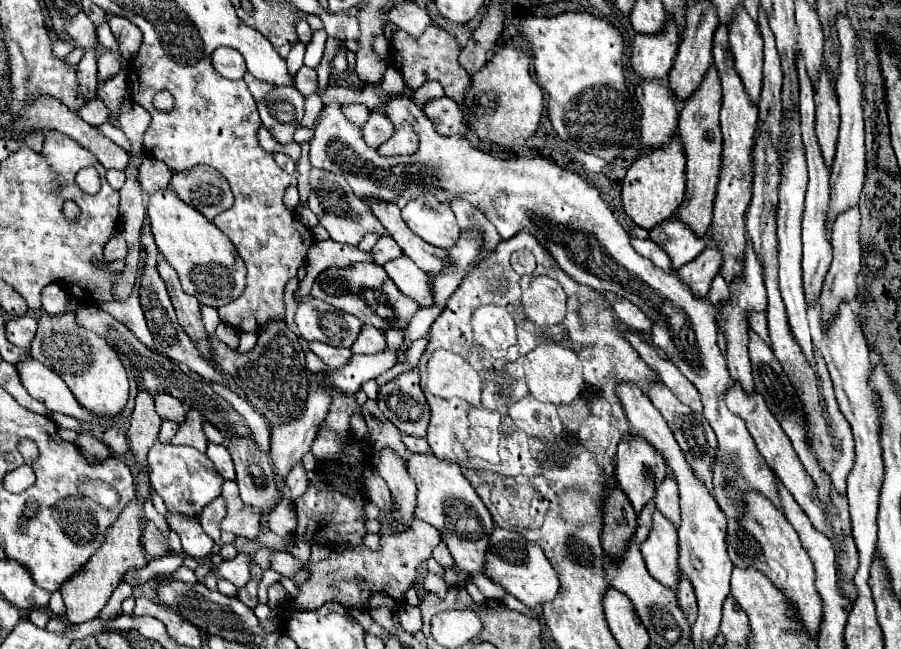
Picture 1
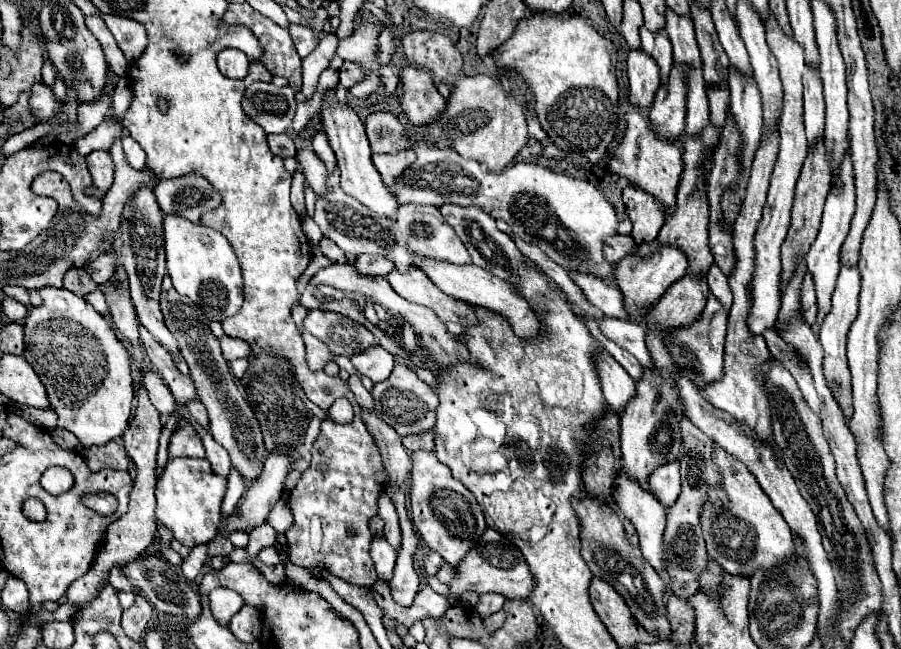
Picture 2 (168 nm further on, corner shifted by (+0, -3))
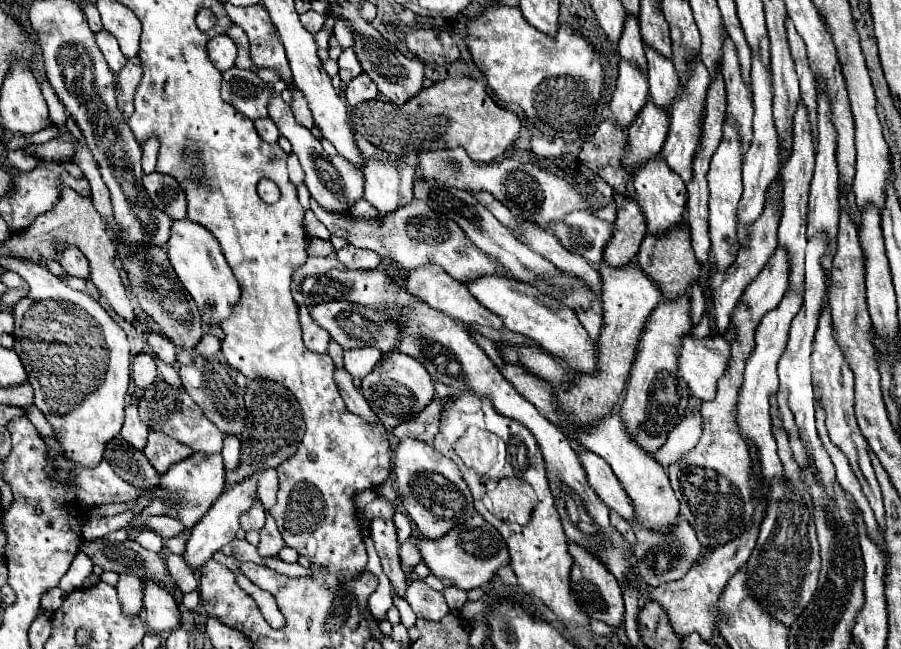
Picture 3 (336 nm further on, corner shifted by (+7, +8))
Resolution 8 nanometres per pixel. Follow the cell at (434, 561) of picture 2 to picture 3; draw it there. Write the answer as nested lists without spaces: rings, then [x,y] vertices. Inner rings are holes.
[[[408,537],[402,545],[400,545],[400,563],[402,565],[408,565],[408,567],[414,567],[414,565],[418,565],[420,561],[422,561],[422,557],[420,557],[420,551],[418,551],[418,547],[416,547],[416,543],[414,543],[414,539],[412,537]]]

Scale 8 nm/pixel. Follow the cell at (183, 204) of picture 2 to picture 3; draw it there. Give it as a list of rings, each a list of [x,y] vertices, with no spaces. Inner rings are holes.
[[[150,173],[144,175],[142,183],[160,211],[170,215],[170,219],[186,219],[186,195],[176,179],[160,173]]]

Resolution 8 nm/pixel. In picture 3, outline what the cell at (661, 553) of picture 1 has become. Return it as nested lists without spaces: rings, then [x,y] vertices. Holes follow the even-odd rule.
[[[576,445],[574,449],[586,471],[586,477],[590,479],[590,487],[594,487],[602,503],[606,503],[608,509],[614,509],[616,513],[620,513],[626,521],[632,521],[634,507],[630,505],[630,499],[622,489],[622,485],[618,483],[616,475],[610,471],[610,465],[602,457],[594,455],[592,451],[586,451],[582,445]]]

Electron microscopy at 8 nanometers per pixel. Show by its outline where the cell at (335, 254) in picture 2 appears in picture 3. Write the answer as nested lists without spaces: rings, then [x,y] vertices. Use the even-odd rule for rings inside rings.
[[[306,211],[304,215],[304,229],[310,237],[318,237],[318,239],[330,239],[330,231],[316,219],[316,215],[312,211]]]

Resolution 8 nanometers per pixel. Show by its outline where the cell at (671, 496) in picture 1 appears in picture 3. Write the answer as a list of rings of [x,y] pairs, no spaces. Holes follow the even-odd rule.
[[[688,413],[678,427],[674,427],[674,431],[668,435],[668,441],[654,453],[654,459],[658,459],[658,463],[666,469],[670,463],[678,461],[682,455],[686,455],[686,451],[690,451],[690,447],[694,447],[698,443],[702,431],[702,415],[696,413]]]

